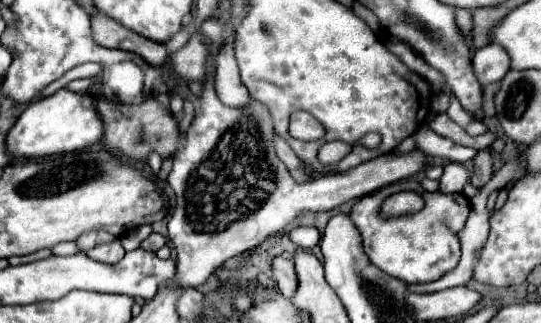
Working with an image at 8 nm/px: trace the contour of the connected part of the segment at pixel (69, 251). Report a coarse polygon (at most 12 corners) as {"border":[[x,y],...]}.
{"border":[[76,241],[59,243],[51,250],[54,255],[73,255],[81,252]]}

